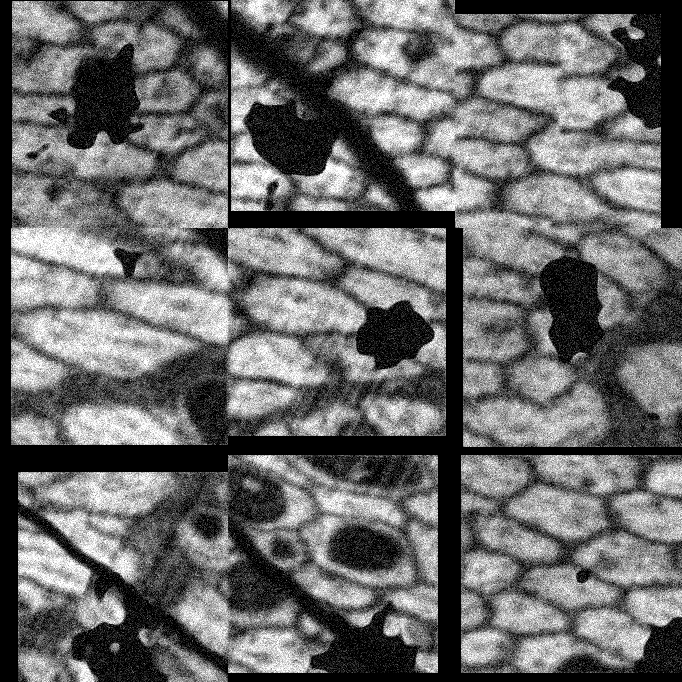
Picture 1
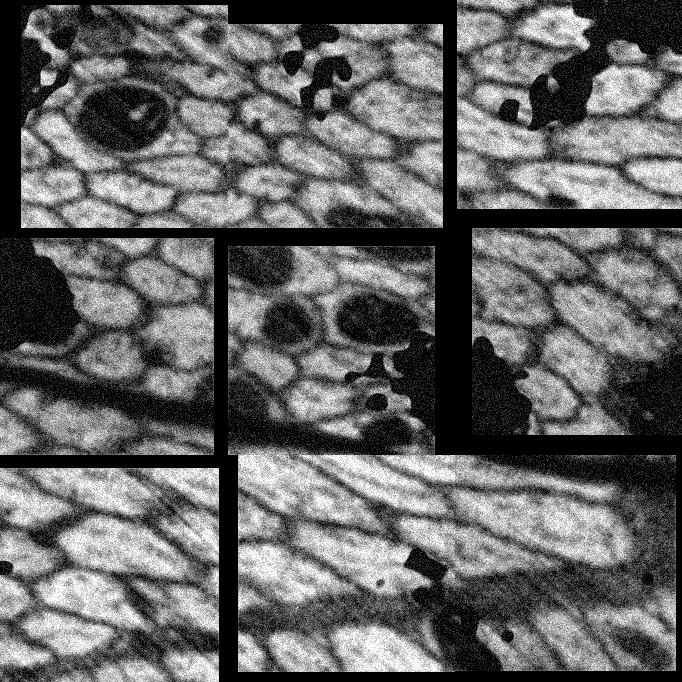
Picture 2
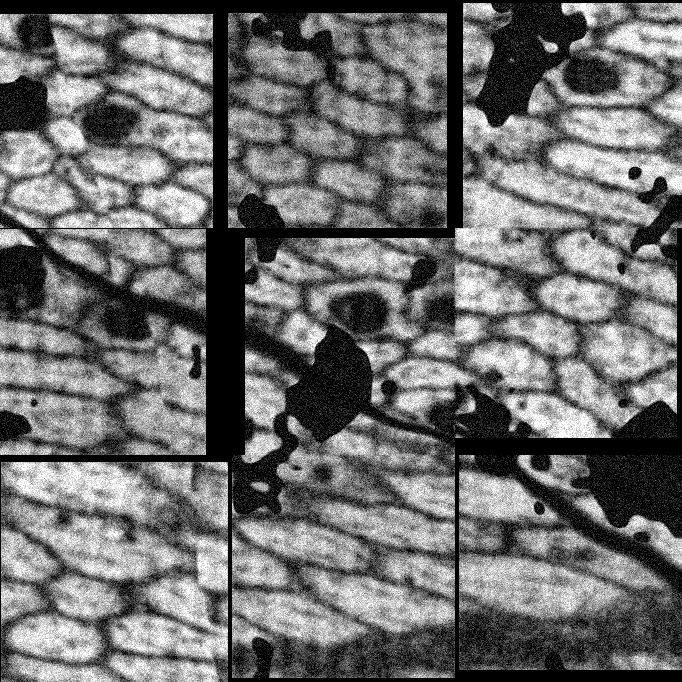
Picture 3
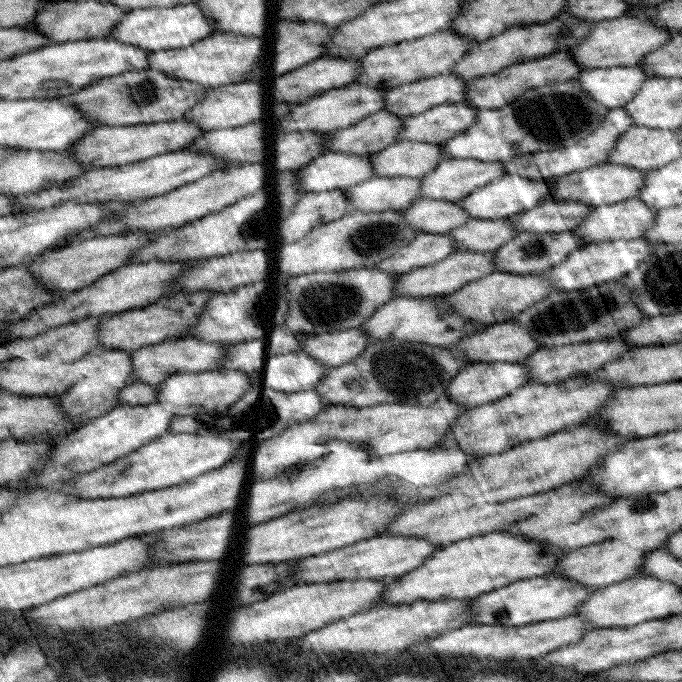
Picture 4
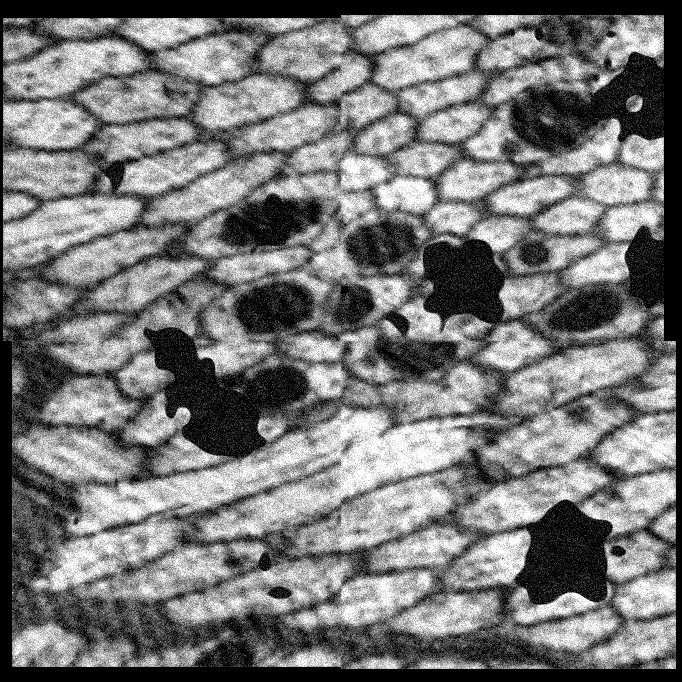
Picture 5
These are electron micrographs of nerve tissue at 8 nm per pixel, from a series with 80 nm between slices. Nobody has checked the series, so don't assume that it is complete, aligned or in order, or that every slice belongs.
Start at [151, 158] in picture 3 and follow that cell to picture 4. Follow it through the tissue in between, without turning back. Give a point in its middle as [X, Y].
[592, 151]

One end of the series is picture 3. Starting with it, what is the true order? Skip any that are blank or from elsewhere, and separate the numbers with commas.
3, 4, 5, 2, 1

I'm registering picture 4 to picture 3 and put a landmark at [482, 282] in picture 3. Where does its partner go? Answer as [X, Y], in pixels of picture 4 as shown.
[212, 313]

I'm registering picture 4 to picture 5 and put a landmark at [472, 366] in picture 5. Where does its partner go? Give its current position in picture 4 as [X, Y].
[467, 390]

